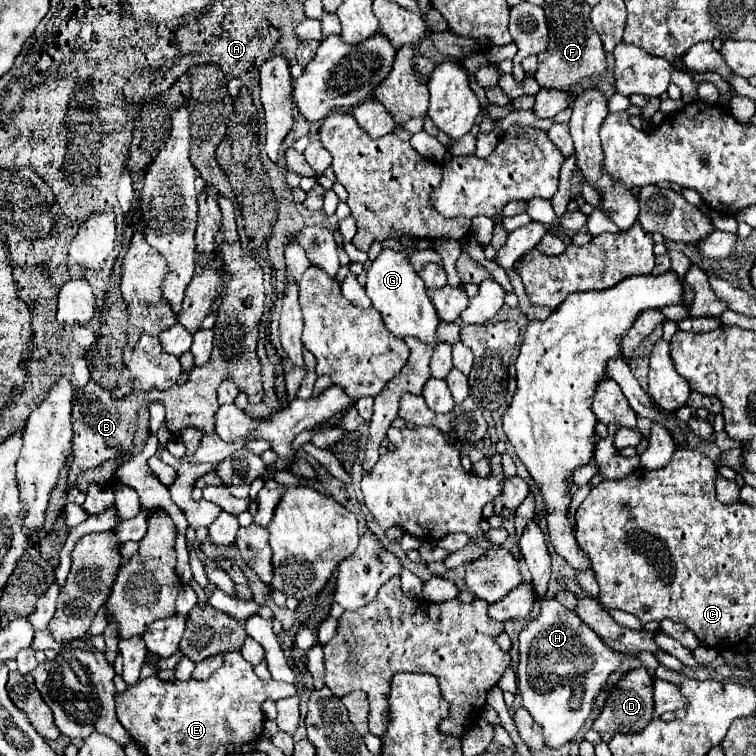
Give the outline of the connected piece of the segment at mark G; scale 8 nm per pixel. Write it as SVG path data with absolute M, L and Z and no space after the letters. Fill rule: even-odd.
M382 249L382 253L372 261L368 273L366 273L366 295L372 299L372 305L380 311L384 327L390 335L404 339L404 337L416 337L428 347L436 347L436 327L440 323L436 309L432 301L426 295L424 281L418 277L418 273L410 267L408 255L398 253L392 249Z

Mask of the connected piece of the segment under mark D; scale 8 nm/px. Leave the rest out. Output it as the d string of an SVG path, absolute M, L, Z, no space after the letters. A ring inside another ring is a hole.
M640 667L630 671L608 695L606 705L598 719L594 721L592 729L598 733L636 733L646 727L648 721L652 721L652 675Z

